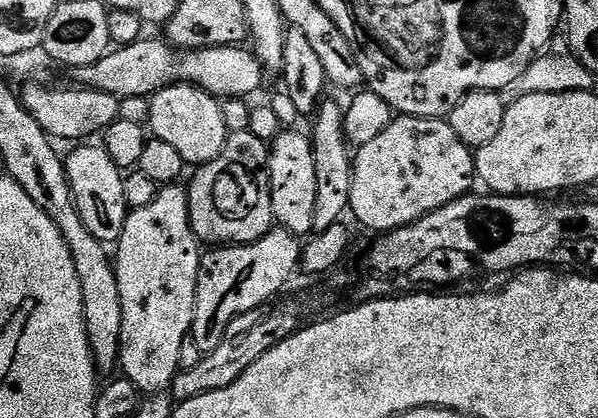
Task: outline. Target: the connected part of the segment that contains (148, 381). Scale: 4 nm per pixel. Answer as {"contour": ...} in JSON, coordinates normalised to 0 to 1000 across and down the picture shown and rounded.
{"contour":[[[303,443],[271,445],[253,490],[221,498],[206,538],[202,569],[192,584],[192,598],[199,711],[206,730],[201,885],[207,904],[227,921],[231,938],[281,938],[303,873],[306,816],[318,809],[323,787],[329,737],[329,675],[339,608],[338,584],[321,553],[316,526],[311,450]]]}

